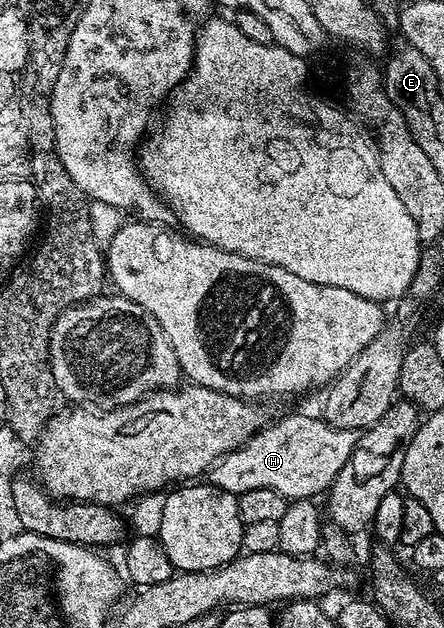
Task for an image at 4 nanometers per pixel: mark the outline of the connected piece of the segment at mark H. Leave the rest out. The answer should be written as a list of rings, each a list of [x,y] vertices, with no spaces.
[[[292,413],[289,417],[280,417],[259,429],[246,444],[231,449],[225,457],[221,457],[210,470],[211,484],[218,486],[222,491],[242,494],[254,491],[258,487],[270,487],[270,491],[278,491],[278,495],[293,501],[316,499],[332,485],[332,480],[342,471],[342,467],[356,449],[357,430],[334,429],[323,419],[315,421],[304,413]]]

